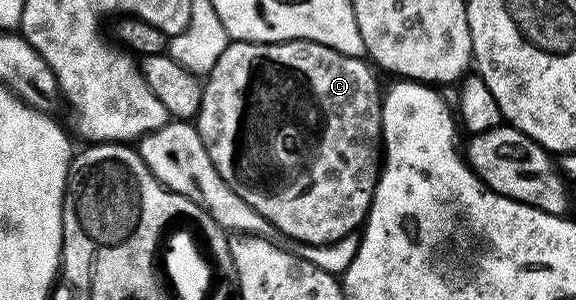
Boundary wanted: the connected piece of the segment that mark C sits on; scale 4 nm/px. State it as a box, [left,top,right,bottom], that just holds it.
[195,39,383,245]

